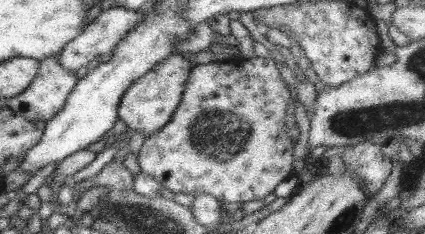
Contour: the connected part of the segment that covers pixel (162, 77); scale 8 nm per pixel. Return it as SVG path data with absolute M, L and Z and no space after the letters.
M180 53L168 56L164 62L156 64L151 68L151 71L145 73L128 86L117 107L118 119L126 124L128 131L130 129L138 131L145 140L153 133L160 131L170 121L171 115L180 103L187 73L194 65L189 62L187 56Z

